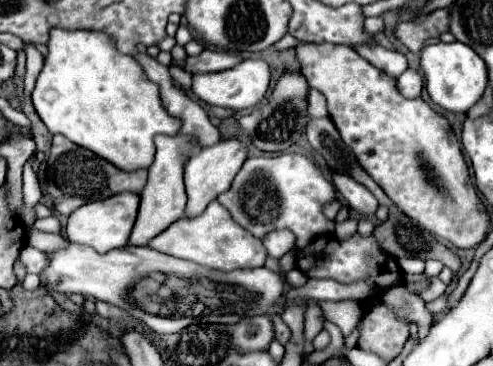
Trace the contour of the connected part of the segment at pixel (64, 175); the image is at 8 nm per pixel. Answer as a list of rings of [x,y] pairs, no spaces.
[[[61,134],[53,136],[51,156],[47,158],[47,164],[45,164],[43,188],[45,188],[45,196],[49,198],[49,202],[53,202],[53,208],[59,214],[69,216],[73,210],[77,210],[83,204],[89,204],[93,200],[103,200],[119,192],[141,192],[145,182],[147,182],[147,170],[141,168],[141,170],[125,172],[113,166],[111,162],[107,162],[105,158],[93,154],[91,150],[73,144],[65,136]]]

